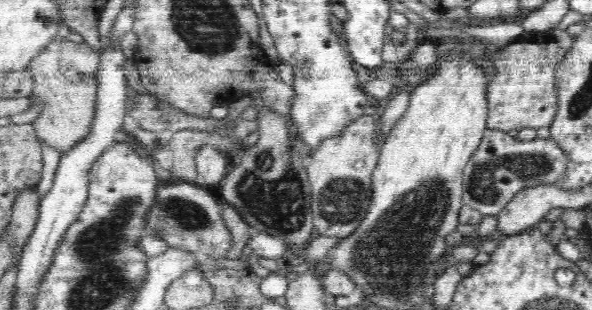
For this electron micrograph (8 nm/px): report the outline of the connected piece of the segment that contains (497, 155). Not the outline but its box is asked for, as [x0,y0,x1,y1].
[462,128,565,216]

